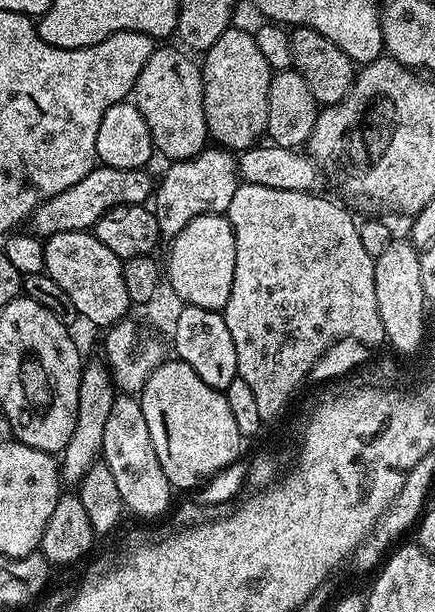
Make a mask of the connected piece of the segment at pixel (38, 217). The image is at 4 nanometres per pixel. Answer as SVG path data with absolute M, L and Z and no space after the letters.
M102 164L85 175L73 188L65 188L65 192L57 192L49 200L42 202L29 219L29 226L36 235L50 236L57 232L73 232L74 230L90 231L105 212L118 206L142 206L152 197L153 178L147 175L146 169L113 168Z

